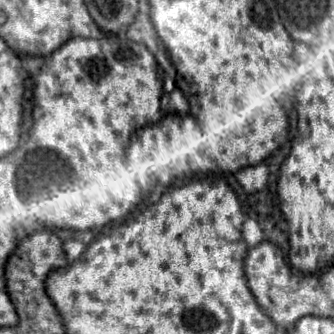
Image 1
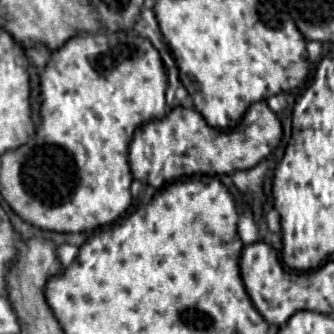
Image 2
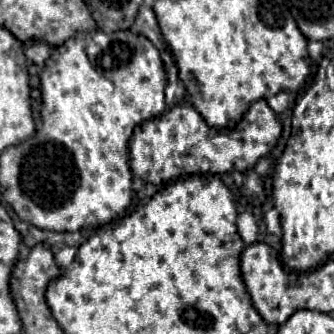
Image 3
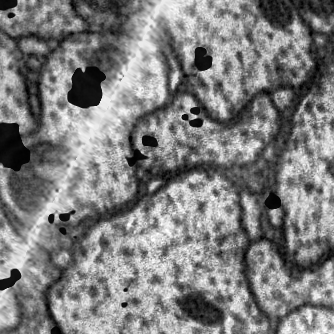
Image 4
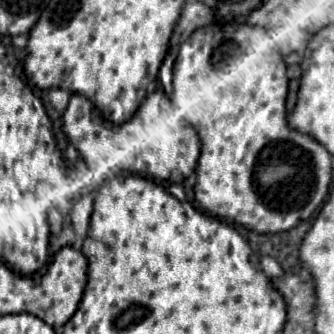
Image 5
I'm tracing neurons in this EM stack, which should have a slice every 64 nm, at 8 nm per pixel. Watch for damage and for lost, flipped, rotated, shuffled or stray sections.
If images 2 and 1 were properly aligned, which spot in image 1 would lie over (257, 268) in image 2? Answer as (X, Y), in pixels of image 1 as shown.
(263, 269)

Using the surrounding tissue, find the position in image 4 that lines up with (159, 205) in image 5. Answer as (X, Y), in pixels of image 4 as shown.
(173, 197)

